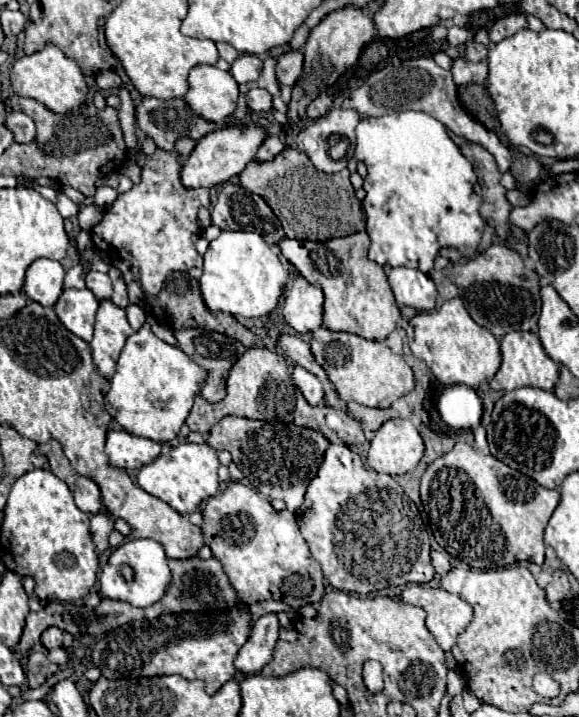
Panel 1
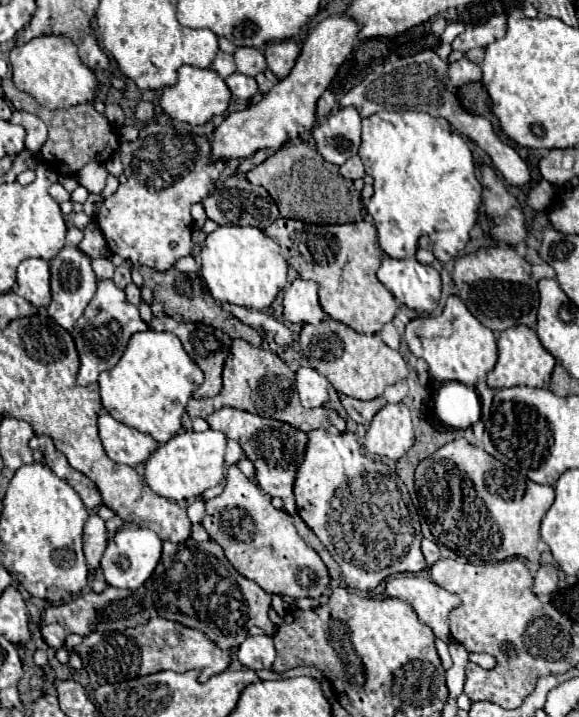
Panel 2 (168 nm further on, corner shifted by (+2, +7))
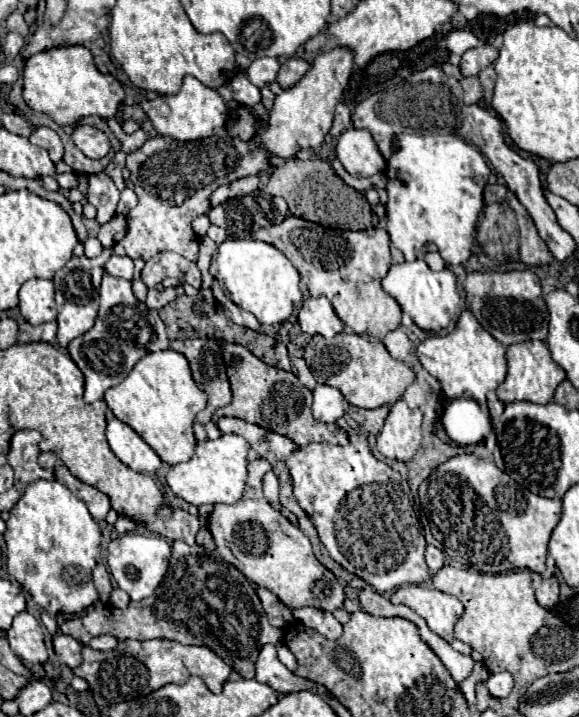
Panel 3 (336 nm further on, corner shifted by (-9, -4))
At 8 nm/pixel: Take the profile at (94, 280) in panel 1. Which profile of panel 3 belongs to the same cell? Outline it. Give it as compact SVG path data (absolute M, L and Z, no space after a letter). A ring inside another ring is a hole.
M112 254L110 260L106 262L106 270L112 272L114 276L120 276L120 278L132 280L134 262L132 262L132 258L128 258L128 256L116 256L116 254Z

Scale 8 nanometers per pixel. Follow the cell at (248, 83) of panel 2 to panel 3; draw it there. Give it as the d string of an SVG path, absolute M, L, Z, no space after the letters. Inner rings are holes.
M238 72L232 82L230 82L230 88L232 88L232 96L238 104L242 106L256 106L260 102L260 90L246 78L244 72Z

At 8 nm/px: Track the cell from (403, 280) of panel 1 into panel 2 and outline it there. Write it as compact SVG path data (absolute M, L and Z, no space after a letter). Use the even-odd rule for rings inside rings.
M385 257L379 271L379 281L409 309L431 313L441 297L441 277L431 265L421 265L415 257L391 259Z

